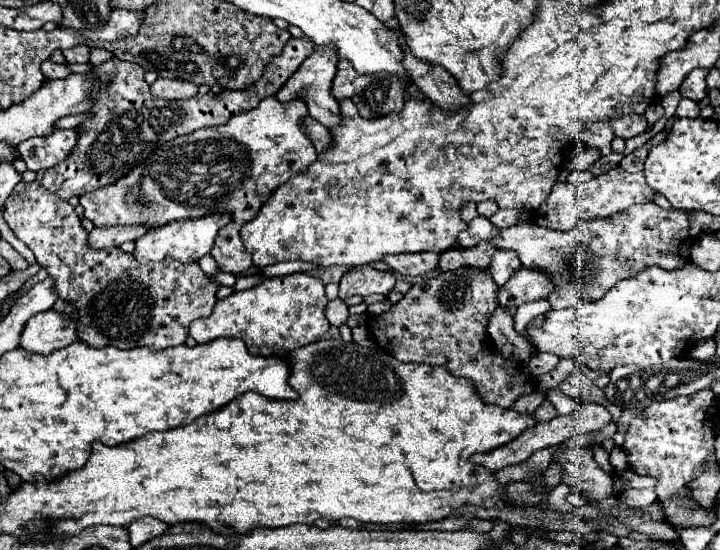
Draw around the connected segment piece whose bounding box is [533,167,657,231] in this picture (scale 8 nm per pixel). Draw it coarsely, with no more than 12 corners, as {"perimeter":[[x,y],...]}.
{"perimeter":[[621,167],[557,183],[533,221],[569,231],[581,219],[653,203],[645,173]]}

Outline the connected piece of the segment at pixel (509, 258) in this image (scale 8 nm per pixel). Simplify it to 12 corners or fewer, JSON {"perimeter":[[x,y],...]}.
{"perimeter":[[497,249],[489,273],[501,287],[521,261],[511,249]]}

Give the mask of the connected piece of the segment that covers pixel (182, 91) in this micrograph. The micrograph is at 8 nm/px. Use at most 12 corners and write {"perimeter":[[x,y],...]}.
{"perimeter":[[157,79],[153,97],[167,101],[197,95],[197,85],[179,79]]}

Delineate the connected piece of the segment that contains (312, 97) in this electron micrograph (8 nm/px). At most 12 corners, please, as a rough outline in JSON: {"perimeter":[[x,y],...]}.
{"perimeter":[[315,47],[275,93],[305,97],[309,115],[327,129],[341,125],[331,95],[337,71],[333,49]]}

